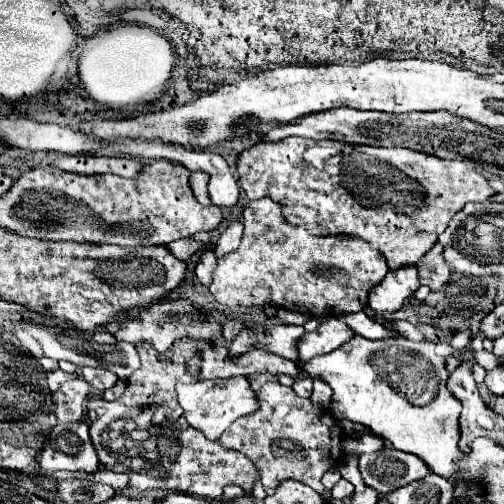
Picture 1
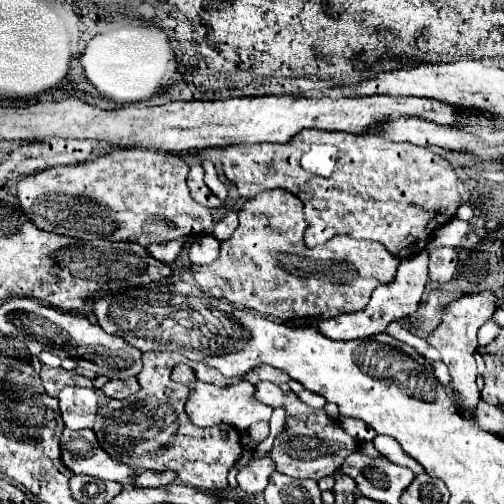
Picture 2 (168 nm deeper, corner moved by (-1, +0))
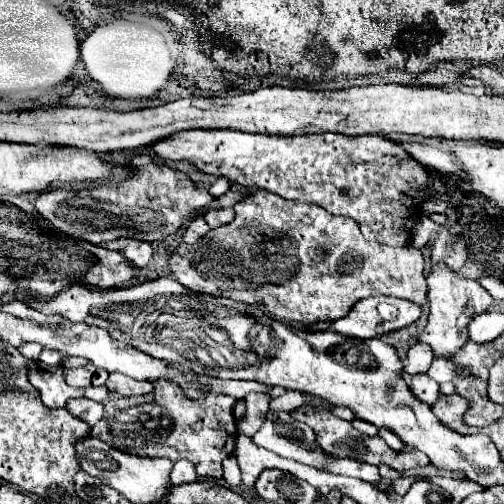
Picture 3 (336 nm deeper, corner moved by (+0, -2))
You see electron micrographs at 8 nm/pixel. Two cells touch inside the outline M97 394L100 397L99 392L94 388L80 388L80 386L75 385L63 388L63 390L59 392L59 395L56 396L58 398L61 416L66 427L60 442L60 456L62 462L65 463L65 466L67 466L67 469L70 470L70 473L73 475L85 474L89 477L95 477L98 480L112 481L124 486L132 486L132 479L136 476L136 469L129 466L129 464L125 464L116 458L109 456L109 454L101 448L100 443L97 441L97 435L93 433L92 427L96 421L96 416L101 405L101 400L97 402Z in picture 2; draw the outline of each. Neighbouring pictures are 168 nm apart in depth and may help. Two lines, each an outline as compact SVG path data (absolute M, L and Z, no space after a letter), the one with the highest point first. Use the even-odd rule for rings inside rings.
M67 386L63 388L58 398L59 407L65 427L68 430L92 429L101 405L97 402L99 392L94 388Z
M66 427L60 445L62 462L73 475L85 474L98 480L132 486L136 469L109 456L101 448L93 429L68 430Z

